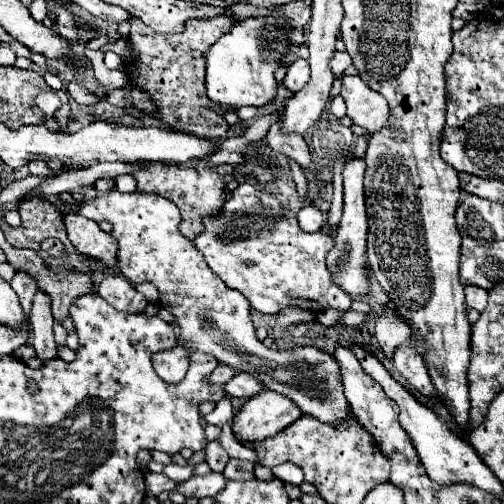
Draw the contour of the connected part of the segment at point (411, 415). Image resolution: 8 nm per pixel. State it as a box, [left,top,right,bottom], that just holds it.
[349,345,503,497]

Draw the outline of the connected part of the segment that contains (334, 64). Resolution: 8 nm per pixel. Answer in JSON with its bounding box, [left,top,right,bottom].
[331,51,351,78]

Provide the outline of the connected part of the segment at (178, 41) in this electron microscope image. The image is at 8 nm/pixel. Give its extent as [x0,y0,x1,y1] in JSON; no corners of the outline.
[125,15,233,137]

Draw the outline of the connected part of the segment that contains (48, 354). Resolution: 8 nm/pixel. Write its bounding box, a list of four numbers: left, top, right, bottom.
[29,291,57,361]

